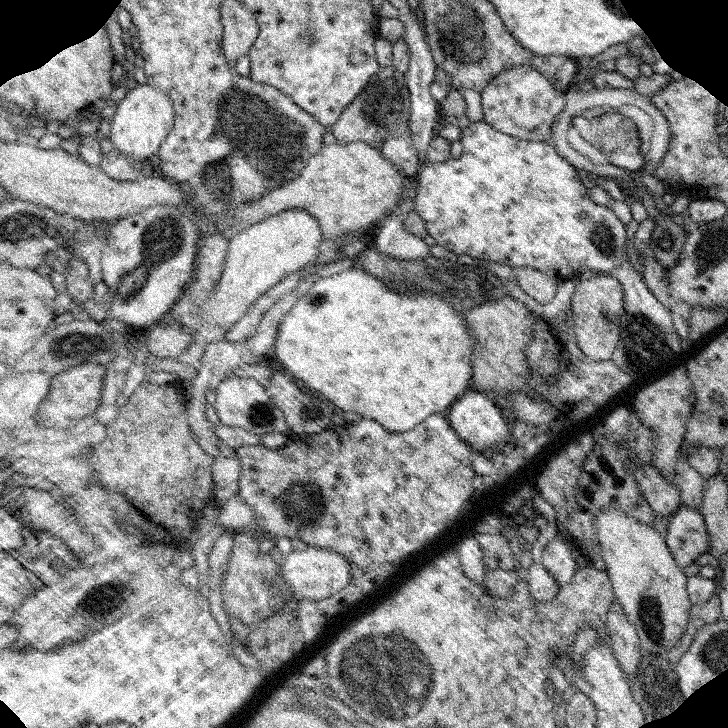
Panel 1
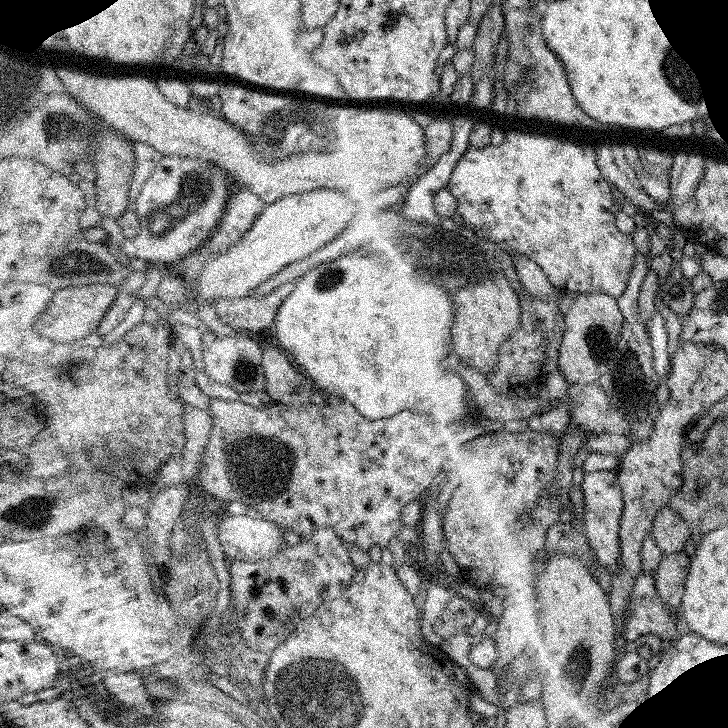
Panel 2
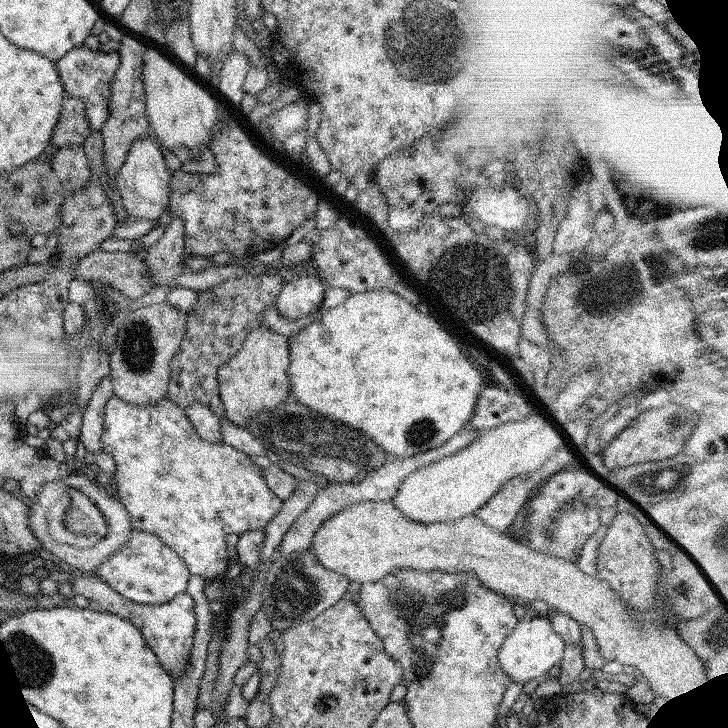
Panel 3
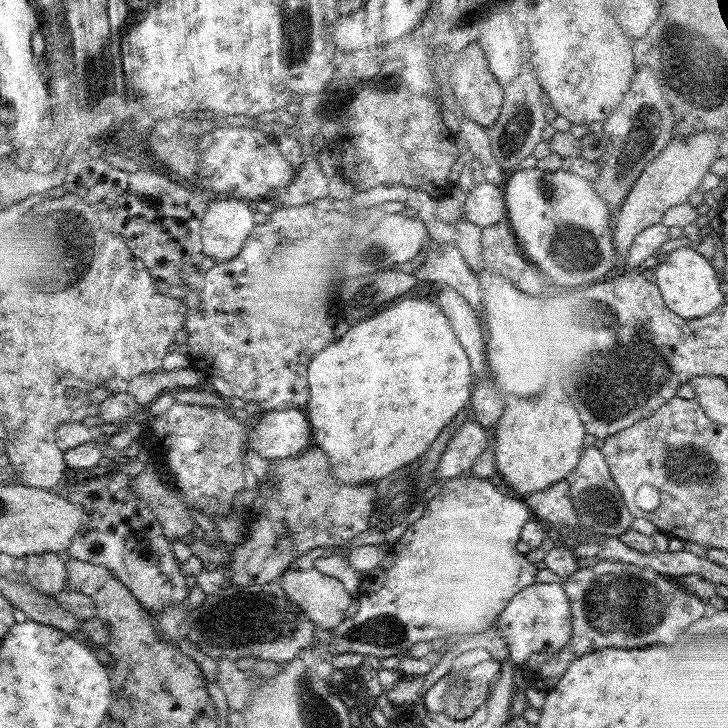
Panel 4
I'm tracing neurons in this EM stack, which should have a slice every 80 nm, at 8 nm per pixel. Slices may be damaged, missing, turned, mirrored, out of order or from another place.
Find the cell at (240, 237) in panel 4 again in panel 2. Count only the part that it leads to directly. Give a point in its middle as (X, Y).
(242, 539)

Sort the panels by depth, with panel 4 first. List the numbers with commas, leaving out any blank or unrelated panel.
4, 1, 2, 3

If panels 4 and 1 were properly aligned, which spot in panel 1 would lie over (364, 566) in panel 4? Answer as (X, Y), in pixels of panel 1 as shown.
(554, 284)

